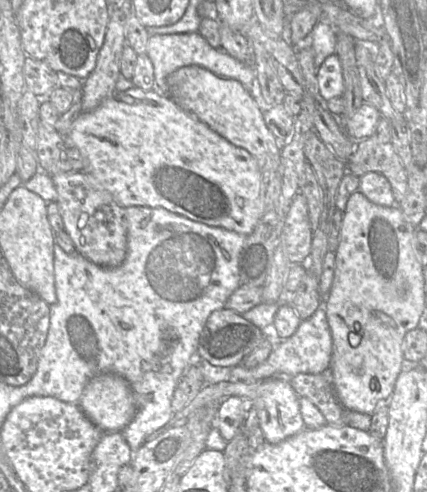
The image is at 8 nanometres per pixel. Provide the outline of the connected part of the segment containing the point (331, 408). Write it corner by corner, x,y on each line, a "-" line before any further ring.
300,373
290,379
290,384
299,397
311,401
322,413
327,424
345,425
344,412
333,390
329,374

